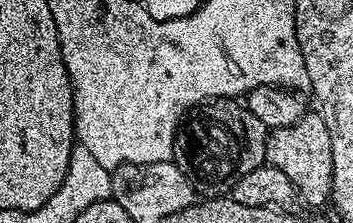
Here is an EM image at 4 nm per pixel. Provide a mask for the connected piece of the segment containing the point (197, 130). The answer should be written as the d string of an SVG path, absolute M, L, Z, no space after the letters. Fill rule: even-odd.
M211 99L186 114L175 138L175 166L191 181L196 194L204 198L230 194L232 187L249 171L264 164L267 159L268 130L257 114L252 113L246 104L235 99Z

